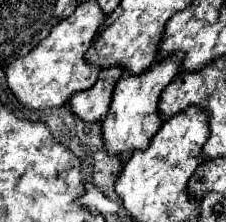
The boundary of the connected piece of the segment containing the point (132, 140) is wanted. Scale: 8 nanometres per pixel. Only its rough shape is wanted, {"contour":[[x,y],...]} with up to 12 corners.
{"contour":[[181,52],[123,72],[103,120],[109,154],[143,150],[163,124],[161,92]]}

